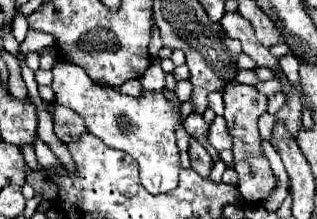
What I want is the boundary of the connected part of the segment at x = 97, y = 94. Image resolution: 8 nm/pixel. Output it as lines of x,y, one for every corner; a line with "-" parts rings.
65,60
55,62
51,86
55,90
55,102
73,108
85,120
85,126
91,134
101,138
107,146
119,148
119,150
131,154
137,160
139,172
141,172
141,184
145,186
147,192
163,194
163,192
171,192
173,188
177,188
181,166
179,166
179,148
177,148
177,142
175,142
175,126
181,124
183,120
179,116
179,106
173,106
163,96
163,92
143,92
141,98
131,98
131,96
125,96
125,94
121,94
113,88
95,86
93,80
85,74
83,68
75,66
71,62
65,62

